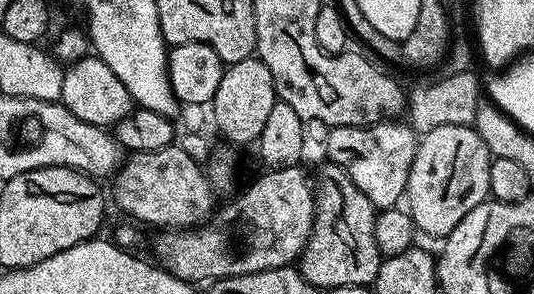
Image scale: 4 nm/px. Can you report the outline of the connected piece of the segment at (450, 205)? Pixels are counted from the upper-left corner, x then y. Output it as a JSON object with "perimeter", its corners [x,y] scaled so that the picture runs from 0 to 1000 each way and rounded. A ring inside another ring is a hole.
{"perimeter":[[[869,425],[824,429],[792,459],[783,480],[779,537],[772,551],[772,578],[764,592],[758,677],[768,680],[764,718],[775,748],[777,779],[785,793],[800,789],[805,803],[833,810],[875,728],[891,701],[899,701],[918,667],[914,578],[921,534],[906,497],[899,456],[886,432]]]}

